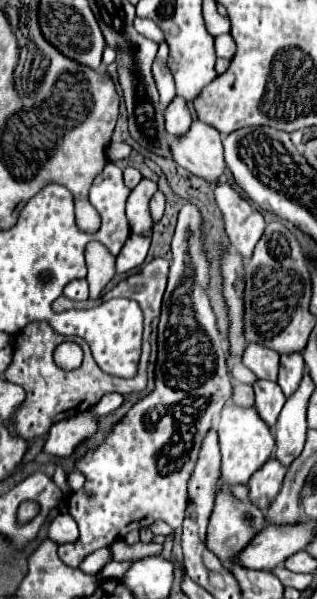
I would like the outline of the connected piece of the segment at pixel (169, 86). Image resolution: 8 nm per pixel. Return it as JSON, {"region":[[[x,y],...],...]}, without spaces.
{"region":[[[160,43],[160,49],[156,53],[156,61],[152,65],[152,73],[154,73],[154,81],[156,81],[156,87],[158,87],[162,105],[168,105],[172,101],[172,97],[176,95],[174,79],[172,79],[168,65],[166,65],[166,59],[168,59],[168,45]]]}

